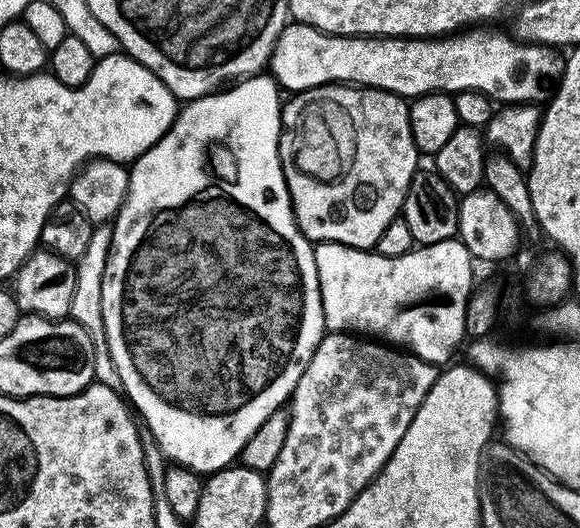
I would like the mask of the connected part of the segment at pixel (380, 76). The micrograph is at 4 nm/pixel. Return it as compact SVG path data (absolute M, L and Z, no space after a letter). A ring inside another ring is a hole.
M289 23L282 30L280 41L272 51L271 67L281 89L289 93L305 92L323 84L351 84L361 88L381 88L393 92L396 96L415 98L427 92L446 92L455 94L474 90L486 94L488 99L509 104L535 104L547 101L560 85L564 65L559 55L532 56L533 49L528 46L512 48L514 40L504 32L495 32L492 26L473 26L467 30L451 33L447 36L431 38L405 38L402 36L329 36L319 32L309 24Z

